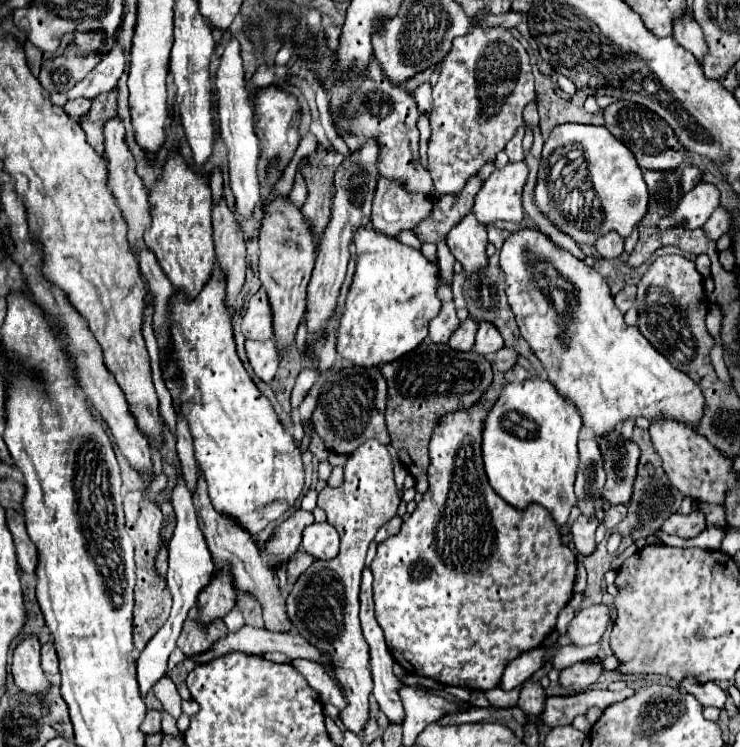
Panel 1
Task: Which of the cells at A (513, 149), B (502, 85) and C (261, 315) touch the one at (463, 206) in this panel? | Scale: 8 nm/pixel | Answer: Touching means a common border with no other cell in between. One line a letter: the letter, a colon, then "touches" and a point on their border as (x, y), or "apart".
A: apart
B: touches (460, 190)
C: apart

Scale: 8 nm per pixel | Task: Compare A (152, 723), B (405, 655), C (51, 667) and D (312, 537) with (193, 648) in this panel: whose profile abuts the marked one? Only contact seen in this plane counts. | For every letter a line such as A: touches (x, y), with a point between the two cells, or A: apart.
A: apart
B: apart
C: apart
D: apart

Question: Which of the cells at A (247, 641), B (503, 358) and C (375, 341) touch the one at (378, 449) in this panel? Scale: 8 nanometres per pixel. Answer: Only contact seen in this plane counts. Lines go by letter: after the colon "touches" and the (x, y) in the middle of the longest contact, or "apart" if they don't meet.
A: touches (311, 644)
B: apart
C: apart

